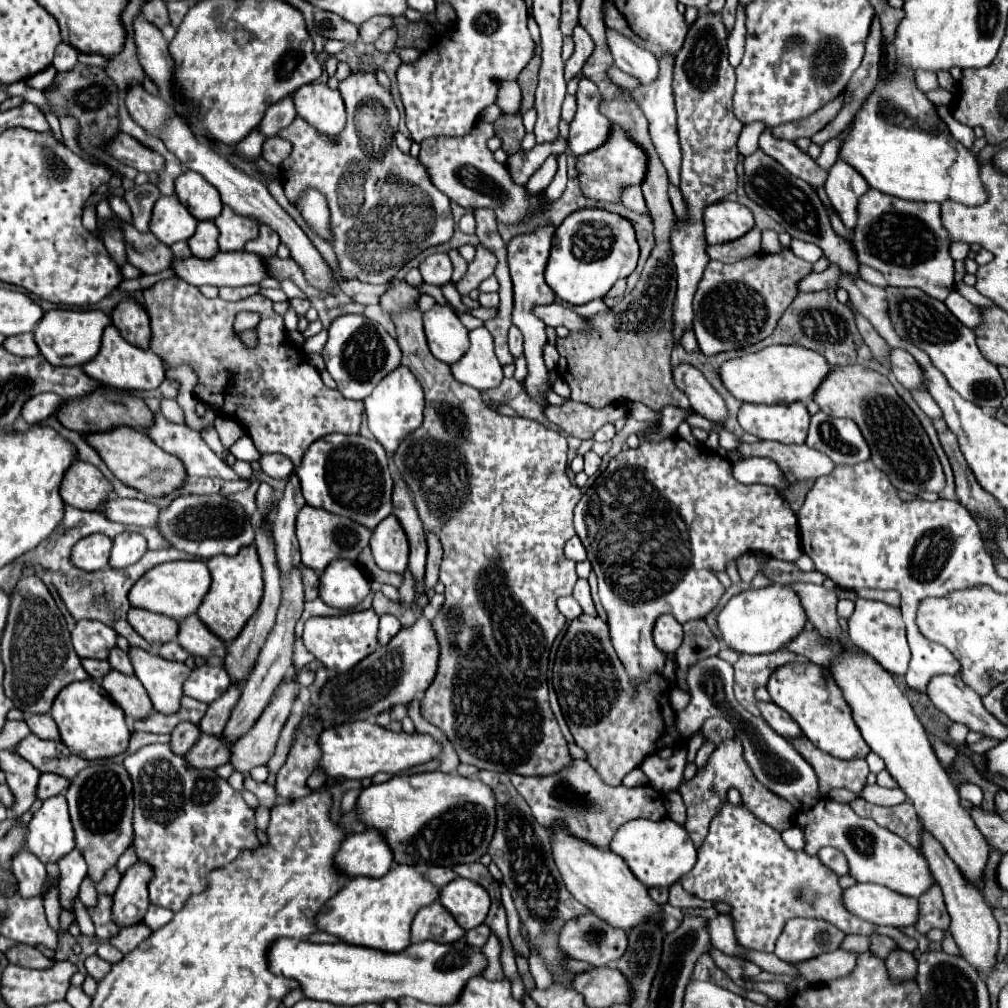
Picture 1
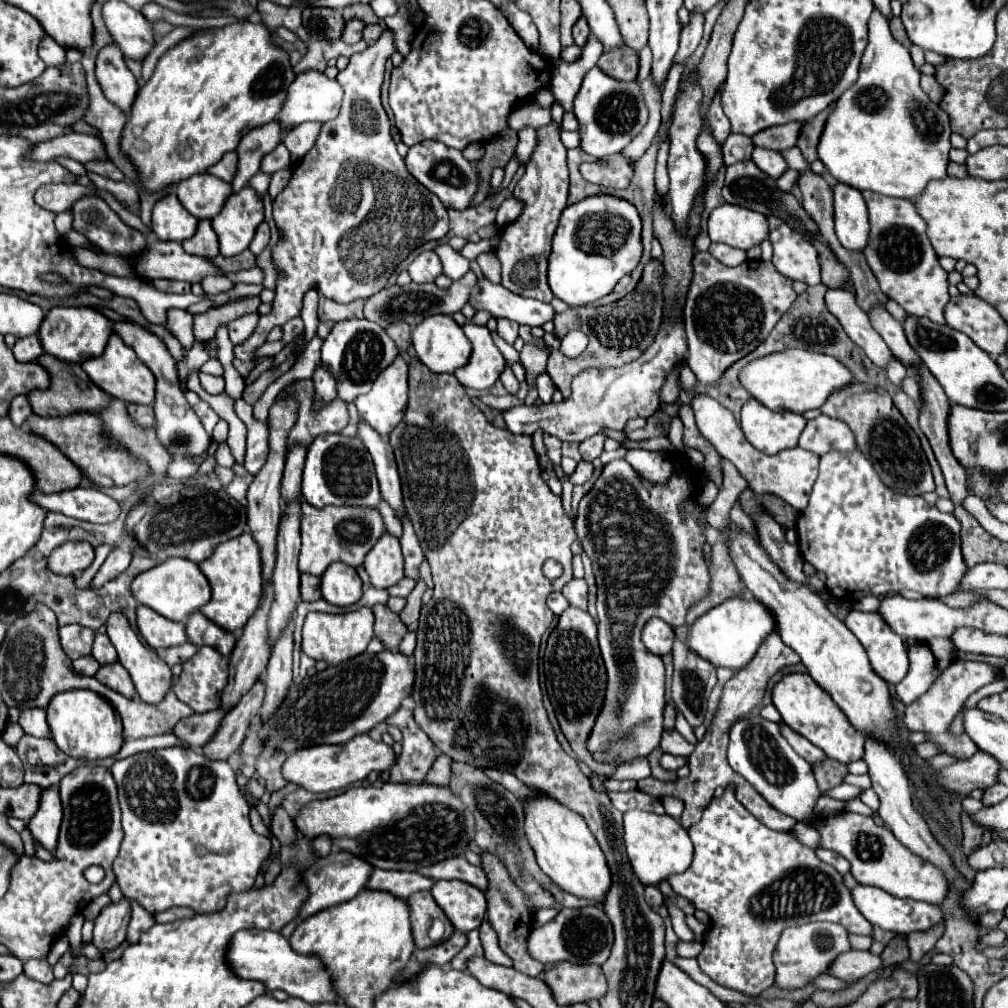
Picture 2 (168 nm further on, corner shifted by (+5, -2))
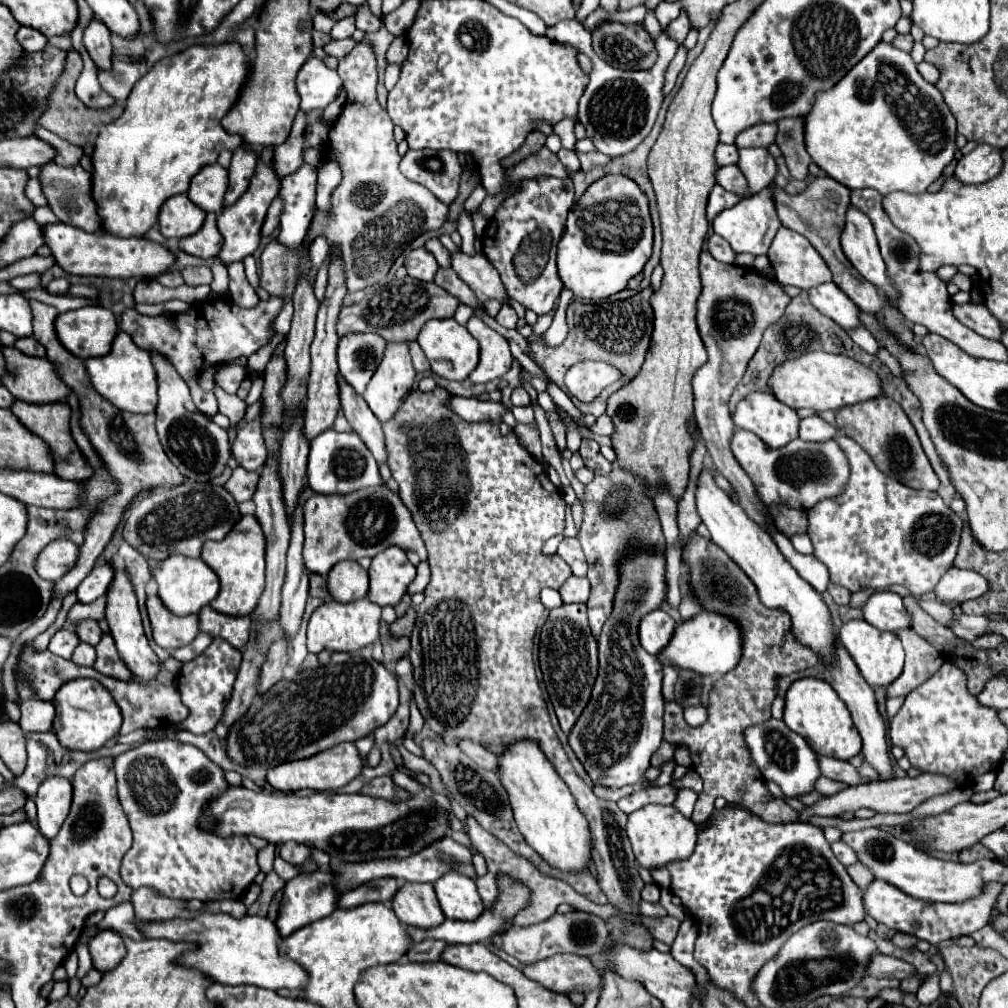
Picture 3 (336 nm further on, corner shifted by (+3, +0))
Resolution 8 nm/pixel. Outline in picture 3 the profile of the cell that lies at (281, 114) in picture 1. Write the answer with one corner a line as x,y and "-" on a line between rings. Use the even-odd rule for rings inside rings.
242,147
236,149
232,157
232,165
228,169
230,185
224,195
224,207
230,207
232,203
236,203
236,199
248,189
254,169
256,169
256,155
252,151
244,151

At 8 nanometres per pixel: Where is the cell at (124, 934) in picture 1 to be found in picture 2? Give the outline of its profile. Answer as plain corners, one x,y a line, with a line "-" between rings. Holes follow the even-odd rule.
130,901
130,903
132,903
132,919
128,925
126,941
136,943
140,939
140,935
154,925
154,917
150,913
146,913
146,909
142,909
140,905
134,905
134,901

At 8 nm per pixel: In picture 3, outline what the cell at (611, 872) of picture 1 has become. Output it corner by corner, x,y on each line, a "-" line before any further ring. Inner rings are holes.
520,739
514,741
506,751
498,757
498,777
502,787
508,793
514,821
528,841
528,845
538,851
552,867
574,871
588,865
592,859
588,823
584,823
584,815
580,815
574,797
566,783
560,779
552,763
544,757
542,749
530,741

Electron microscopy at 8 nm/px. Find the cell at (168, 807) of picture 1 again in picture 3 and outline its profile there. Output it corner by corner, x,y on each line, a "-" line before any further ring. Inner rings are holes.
174,739
146,741
118,755
114,765
118,777
118,799
134,833
134,843
122,861
120,873
124,883
128,883
134,889
146,885
162,895
184,901
198,899
208,903
222,899
242,899
244,891
252,885
254,877
260,873
256,863
258,851
242,835
224,839
200,831
196,823
198,815
204,811
204,807
208,807
208,801
212,801
216,793
224,793
224,789
228,789
224,771
216,763
212,763
198,747

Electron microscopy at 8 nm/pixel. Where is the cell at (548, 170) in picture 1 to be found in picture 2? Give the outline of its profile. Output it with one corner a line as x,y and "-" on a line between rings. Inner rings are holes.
516,197
506,199
506,201
500,205
500,209
498,209
496,225
498,225
500,229
504,229
504,227
510,225
512,221
516,221
516,217
522,213
522,209
524,209
524,203
522,203
520,199
516,199

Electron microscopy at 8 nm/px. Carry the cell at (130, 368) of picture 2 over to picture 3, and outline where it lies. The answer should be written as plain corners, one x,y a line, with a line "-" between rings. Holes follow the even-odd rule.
118,333
112,343
112,351
104,357
88,359
86,371
94,389
114,407
120,407
130,413
154,413
158,405
158,381
152,365
152,355
148,351
138,349
132,343
130,335

